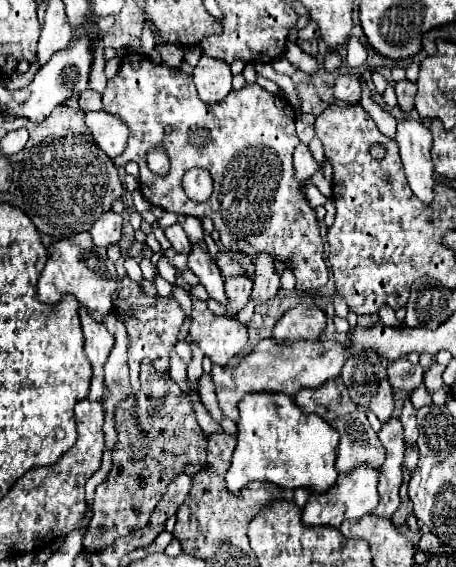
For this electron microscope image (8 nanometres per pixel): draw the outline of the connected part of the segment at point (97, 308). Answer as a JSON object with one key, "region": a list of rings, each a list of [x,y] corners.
{"region":[[[81,232],[53,242],[47,252],[49,260],[39,276],[39,300],[55,304],[63,294],[73,294],[99,322],[103,322],[103,314],[113,308],[113,298],[117,294],[119,274],[115,272],[115,264],[99,250],[93,250],[93,238],[89,232]]]}

